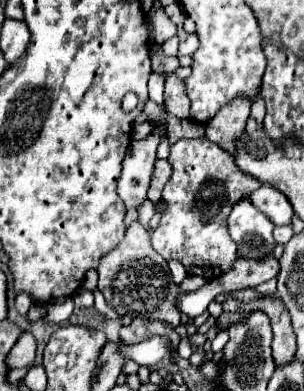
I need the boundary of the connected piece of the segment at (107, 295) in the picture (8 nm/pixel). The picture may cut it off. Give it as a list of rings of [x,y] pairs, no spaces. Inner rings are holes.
[[[134,221],[126,231],[124,241],[100,259],[98,289],[102,291],[106,303],[118,315],[140,317],[140,319],[160,319],[176,327],[180,323],[180,311],[176,309],[176,297],[180,297],[180,293],[184,293],[186,289],[194,291],[196,287],[184,285],[184,283],[176,285],[170,279],[168,263],[154,251],[150,243],[150,233],[138,221]]]

